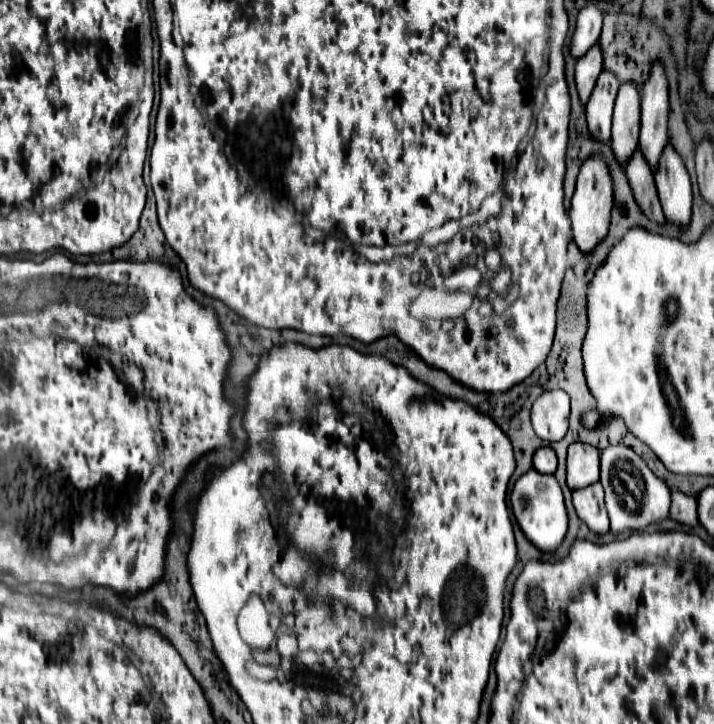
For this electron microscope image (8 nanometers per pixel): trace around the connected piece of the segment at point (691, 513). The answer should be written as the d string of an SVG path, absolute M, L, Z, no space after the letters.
M672 492L672 508L670 508L670 518L688 524L688 526L698 526L698 502L692 496L686 496L682 492Z

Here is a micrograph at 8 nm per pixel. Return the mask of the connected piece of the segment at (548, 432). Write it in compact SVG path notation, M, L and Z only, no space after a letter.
M546 390L532 406L534 432L548 442L562 440L568 430L570 398L564 390Z

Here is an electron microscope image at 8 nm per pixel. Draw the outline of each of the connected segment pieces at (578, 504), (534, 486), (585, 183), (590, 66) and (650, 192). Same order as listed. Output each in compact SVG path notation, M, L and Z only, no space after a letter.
M596 482L588 488L574 490L572 492L572 502L574 508L584 524L588 524L590 530L598 534L608 534L610 532L610 520L604 508L604 490L602 484Z
M528 470L524 476L518 478L512 490L512 510L514 516L528 536L528 540L538 546L542 552L554 552L560 548L562 540L566 538L568 532L568 512L564 504L564 494L562 488L552 474L540 474L536 470Z
M594 154L580 168L576 192L572 196L572 208L570 208L572 236L582 252L590 252L606 236L612 206L614 206L614 184L612 184L612 174L610 174L608 162L604 160L602 154Z
M596 44L584 56L580 56L576 64L576 86L578 86L580 100L584 104L588 102L600 72L602 72L602 48L600 44Z
M640 148L634 150L634 154L628 158L626 164L626 174L630 180L630 188L636 196L636 202L644 210L644 214L660 224L664 224L664 212L658 200L656 184L654 184L654 174L648 164L648 160L642 156Z

